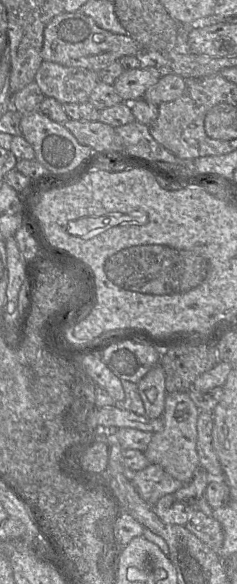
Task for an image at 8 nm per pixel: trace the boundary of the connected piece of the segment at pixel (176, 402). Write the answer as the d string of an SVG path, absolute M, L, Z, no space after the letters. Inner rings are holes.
M187 392L167 393L162 414L164 428L153 434L144 451L150 464L161 466L169 475L182 483L190 483L195 470L200 466L196 450L198 416L199 409Z

